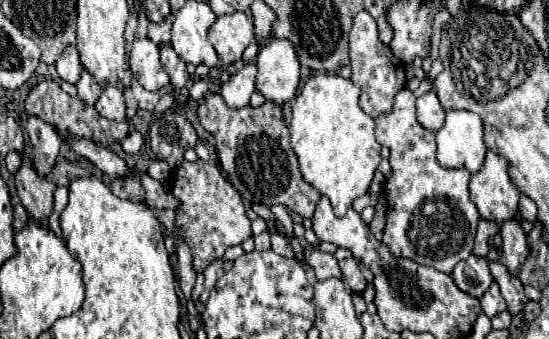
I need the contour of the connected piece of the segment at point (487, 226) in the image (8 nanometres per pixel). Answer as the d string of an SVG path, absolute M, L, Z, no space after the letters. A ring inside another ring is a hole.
M481 218L481 220L479 220L479 226L477 226L477 236L475 236L473 254L477 254L477 256L487 256L489 244L491 244L491 240L493 240L493 236L495 236L497 232L499 232L499 224L497 224L497 222Z

